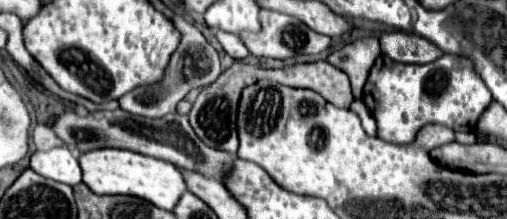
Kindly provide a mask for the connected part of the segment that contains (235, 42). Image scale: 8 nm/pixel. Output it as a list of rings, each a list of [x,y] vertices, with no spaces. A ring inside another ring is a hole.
[[[218,32],[216,34],[216,38],[218,38],[218,42],[222,44],[222,48],[232,56],[232,58],[236,58],[236,60],[242,60],[242,58],[246,58],[250,52],[248,52],[248,48],[244,46],[244,42],[236,36],[236,34],[228,34],[228,32]]]

